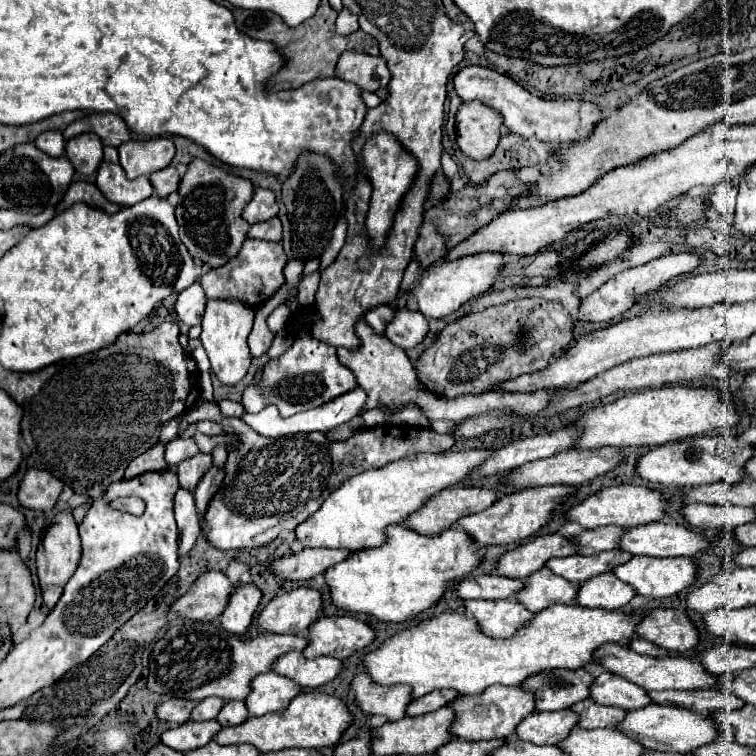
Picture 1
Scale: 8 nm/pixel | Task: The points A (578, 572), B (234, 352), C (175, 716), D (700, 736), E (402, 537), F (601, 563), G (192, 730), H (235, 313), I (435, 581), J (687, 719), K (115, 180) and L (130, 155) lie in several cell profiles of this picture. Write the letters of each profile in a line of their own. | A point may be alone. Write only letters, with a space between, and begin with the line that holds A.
A F
B H
C
D J
E I
G
K
L

